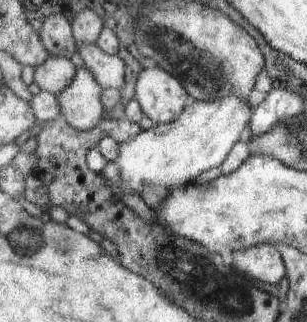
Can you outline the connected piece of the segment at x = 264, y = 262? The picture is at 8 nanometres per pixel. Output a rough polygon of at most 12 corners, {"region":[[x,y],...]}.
{"region":[[271,243],[231,254],[233,265],[264,283],[287,275]]}

